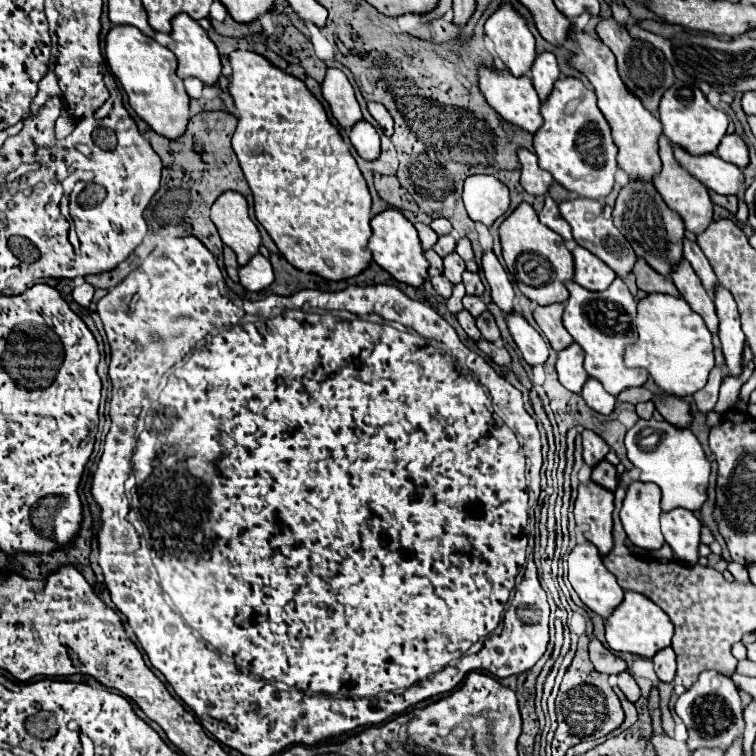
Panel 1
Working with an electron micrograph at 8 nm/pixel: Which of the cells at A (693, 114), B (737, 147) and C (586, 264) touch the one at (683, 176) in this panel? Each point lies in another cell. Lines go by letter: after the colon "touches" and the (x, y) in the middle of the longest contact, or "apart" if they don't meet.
A: touches (667, 138)
B: apart
C: apart

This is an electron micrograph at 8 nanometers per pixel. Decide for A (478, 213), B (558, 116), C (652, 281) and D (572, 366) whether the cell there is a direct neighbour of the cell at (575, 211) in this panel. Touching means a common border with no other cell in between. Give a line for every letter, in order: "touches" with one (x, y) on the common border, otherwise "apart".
A: apart
B: touches (590, 197)
C: touches (634, 264)
D: apart

